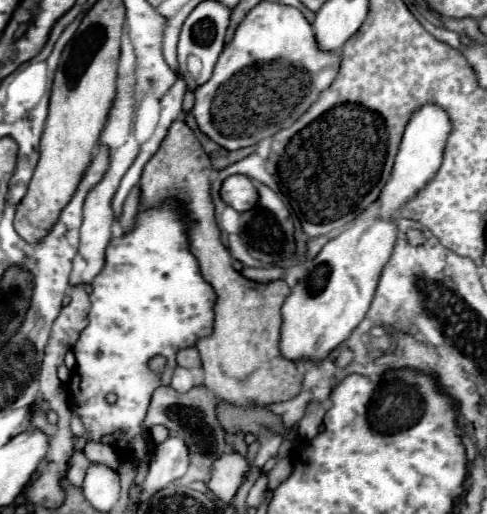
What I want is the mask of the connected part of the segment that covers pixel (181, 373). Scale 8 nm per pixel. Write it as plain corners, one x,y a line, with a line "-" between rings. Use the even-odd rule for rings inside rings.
177,367
173,373
173,379
171,379
171,387
177,389
179,393
185,393
187,389
191,389
191,385
193,385
191,371
185,367

